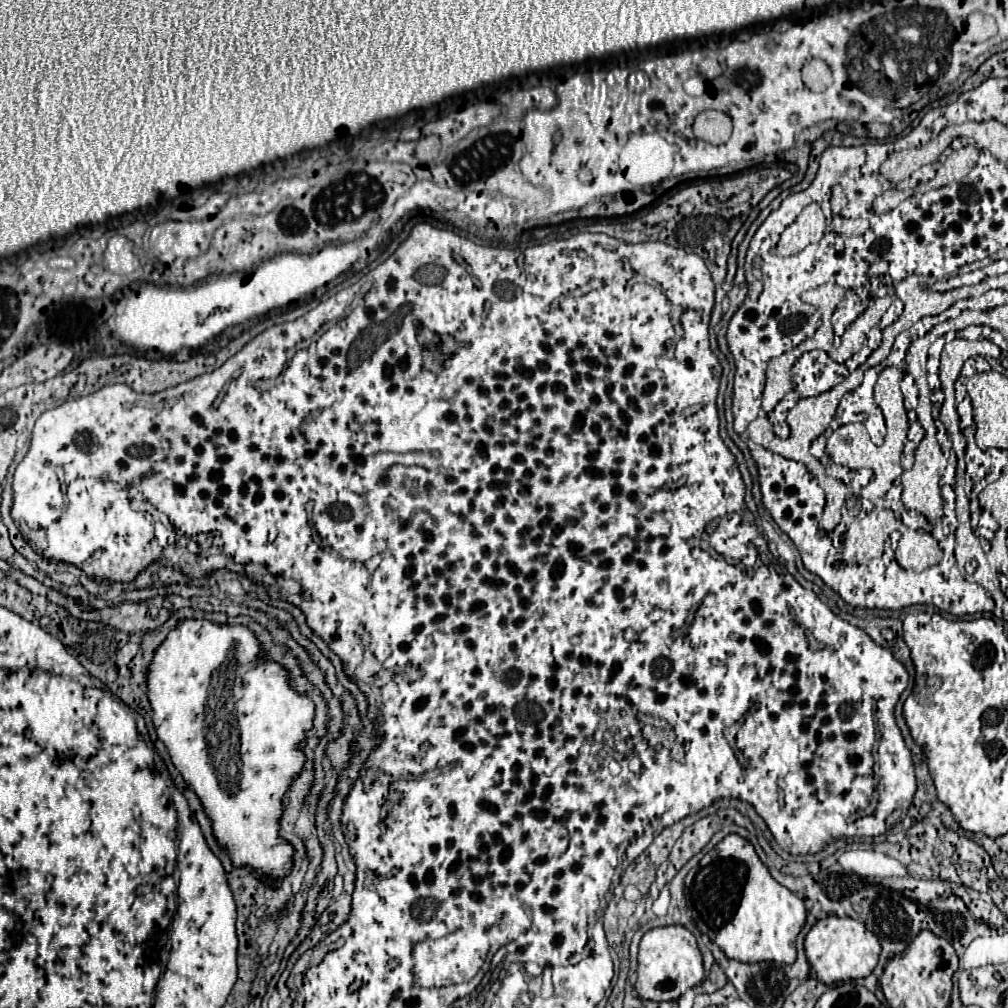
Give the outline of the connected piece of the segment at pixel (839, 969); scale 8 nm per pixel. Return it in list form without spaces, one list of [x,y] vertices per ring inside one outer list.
[[[827,916],[819,920],[805,936],[805,954],[817,976],[817,980],[825,984],[835,984],[843,980],[865,978],[873,972],[879,960],[879,940],[863,926],[863,922],[853,920],[849,916]]]

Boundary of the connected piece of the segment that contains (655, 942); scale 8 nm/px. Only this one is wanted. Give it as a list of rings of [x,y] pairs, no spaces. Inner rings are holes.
[[[681,924],[675,926],[661,926],[645,932],[639,944],[639,968],[637,968],[637,982],[635,990],[645,1000],[677,1000],[685,990],[703,982],[703,958],[697,948],[695,936],[683,928]]]

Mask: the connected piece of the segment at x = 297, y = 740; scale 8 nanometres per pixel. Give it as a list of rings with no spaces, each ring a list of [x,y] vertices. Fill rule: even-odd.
[[[193,618],[179,620],[177,626],[169,630],[167,638],[155,648],[153,660],[147,668],[147,698],[151,702],[155,732],[157,732],[159,740],[163,740],[163,744],[167,746],[171,762],[175,764],[175,768],[181,772],[181,776],[185,778],[189,788],[199,796],[205,814],[211,820],[213,836],[215,836],[217,844],[229,854],[233,866],[237,866],[237,868],[249,866],[259,876],[261,882],[269,882],[273,888],[277,888],[279,882],[283,878],[287,878],[291,874],[291,868],[293,868],[295,848],[293,848],[291,842],[287,842],[285,838],[279,836],[279,822],[281,822],[281,816],[283,816],[283,796],[289,790],[289,786],[293,784],[293,780],[301,774],[303,764],[305,764],[303,746],[307,742],[307,732],[313,728],[313,716],[315,716],[313,700],[307,698],[305,694],[299,694],[295,688],[291,688],[291,674],[281,664],[267,662],[263,658],[261,642],[257,640],[253,630],[249,630],[247,626],[241,626],[241,624],[237,624],[237,626],[233,626],[233,624],[211,624],[209,620],[193,620]]]

